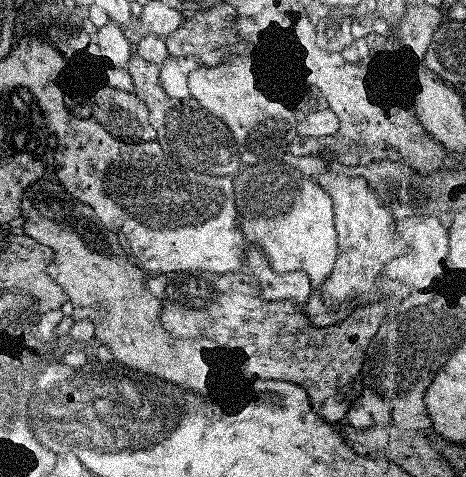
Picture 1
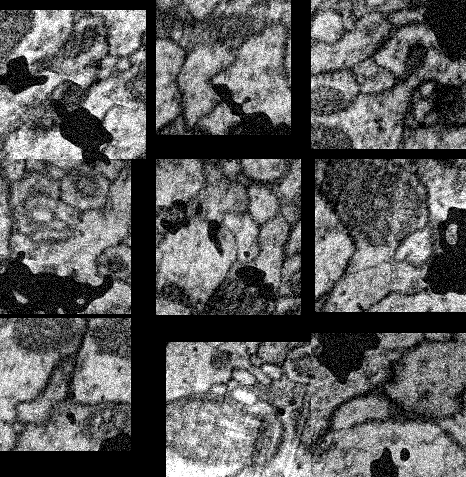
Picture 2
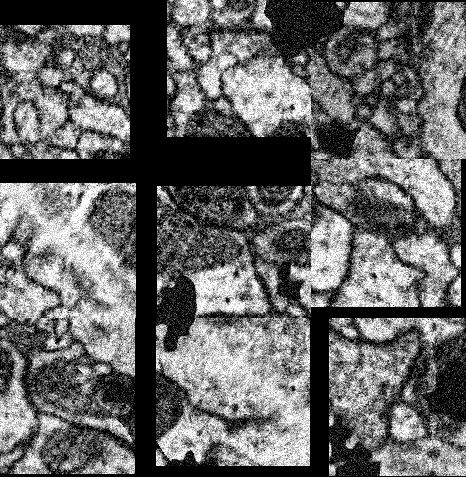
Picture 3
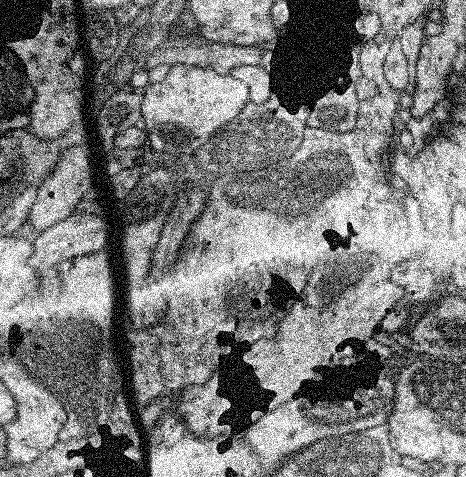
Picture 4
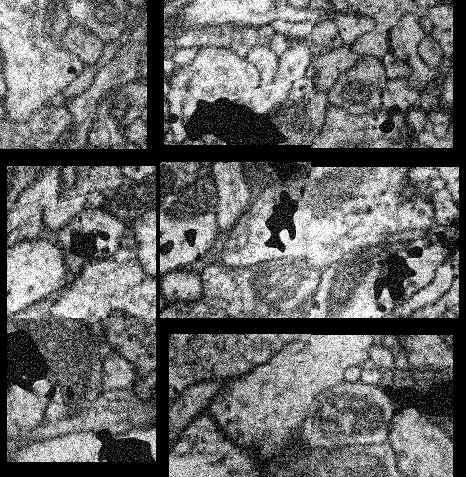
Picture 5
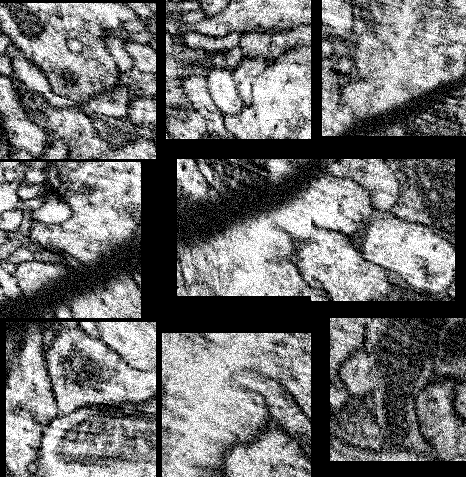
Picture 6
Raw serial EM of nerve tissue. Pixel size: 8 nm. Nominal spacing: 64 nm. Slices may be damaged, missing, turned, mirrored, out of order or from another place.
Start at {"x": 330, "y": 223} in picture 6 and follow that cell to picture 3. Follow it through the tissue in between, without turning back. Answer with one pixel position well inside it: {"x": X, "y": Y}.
{"x": 424, "y": 251}

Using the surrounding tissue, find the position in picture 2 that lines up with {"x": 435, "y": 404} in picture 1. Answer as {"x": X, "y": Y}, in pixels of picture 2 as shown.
{"x": 344, "y": 251}

